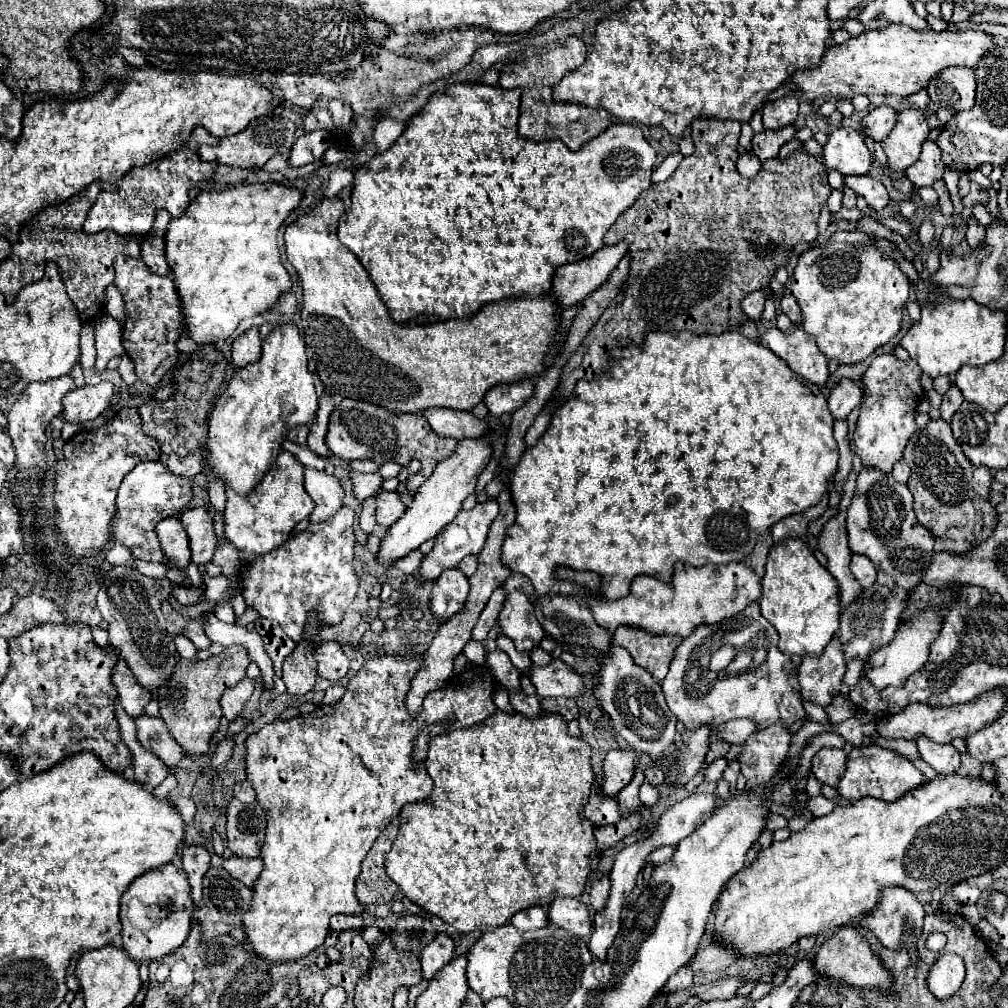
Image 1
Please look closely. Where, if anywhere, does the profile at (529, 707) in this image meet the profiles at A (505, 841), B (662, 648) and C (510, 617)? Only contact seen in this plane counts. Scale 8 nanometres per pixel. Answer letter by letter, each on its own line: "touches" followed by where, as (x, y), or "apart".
A: touches (528, 716)
B: apart
C: apart

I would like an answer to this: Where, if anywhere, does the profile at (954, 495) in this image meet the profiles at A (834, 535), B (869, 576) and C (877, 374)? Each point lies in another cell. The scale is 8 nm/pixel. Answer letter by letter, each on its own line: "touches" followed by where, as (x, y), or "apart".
A: apart
B: apart
C: touches (907, 444)

